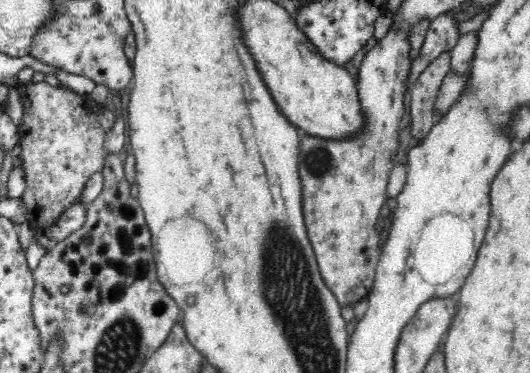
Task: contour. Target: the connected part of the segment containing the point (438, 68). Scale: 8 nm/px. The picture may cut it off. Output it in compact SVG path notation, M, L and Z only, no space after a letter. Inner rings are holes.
M451 52L443 53L437 57L418 76L416 83L408 93L412 96L410 106L410 127L414 139L421 141L427 137L432 126L438 121L434 106L437 99L438 87L442 83L442 77L451 69Z

